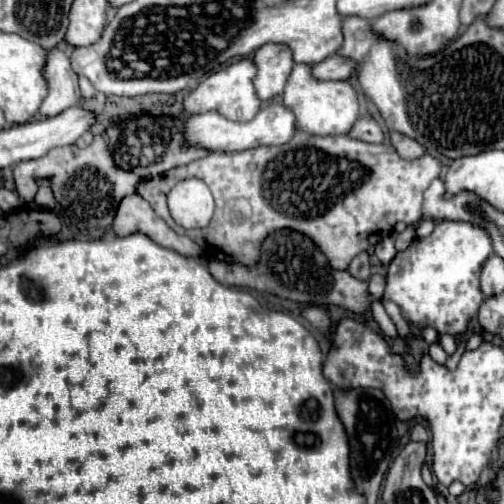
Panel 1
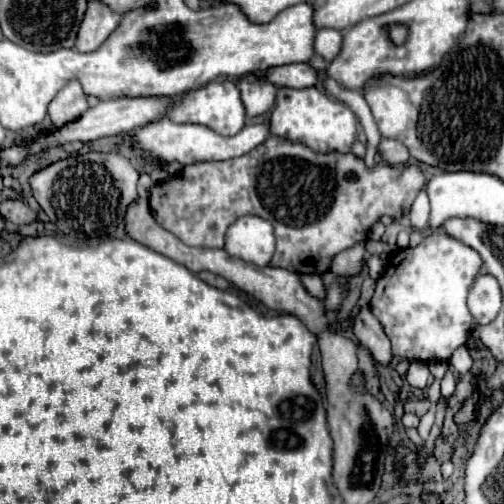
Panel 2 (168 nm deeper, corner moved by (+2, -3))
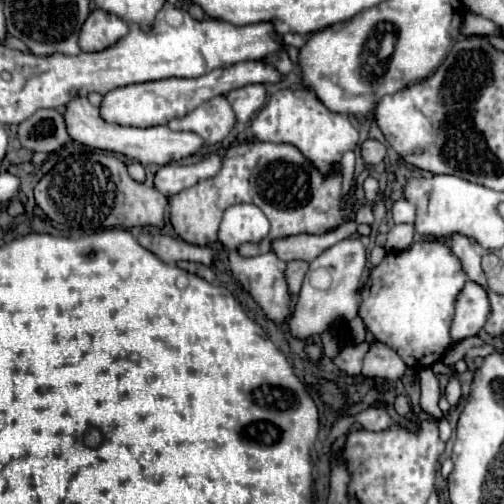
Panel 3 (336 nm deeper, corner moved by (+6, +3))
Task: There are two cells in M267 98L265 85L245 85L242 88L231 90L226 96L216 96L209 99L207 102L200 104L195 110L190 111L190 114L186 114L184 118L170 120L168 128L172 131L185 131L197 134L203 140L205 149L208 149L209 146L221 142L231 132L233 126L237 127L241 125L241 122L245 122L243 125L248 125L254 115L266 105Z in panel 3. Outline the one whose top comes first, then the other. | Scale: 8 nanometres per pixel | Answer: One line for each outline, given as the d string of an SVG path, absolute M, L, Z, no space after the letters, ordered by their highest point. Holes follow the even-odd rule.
M252 84L231 90L226 98L233 108L236 123L241 125L241 122L245 122L243 125L248 125L254 115L266 105L268 96L265 85Z
M216 96L200 104L184 118L168 122L172 131L185 131L197 134L203 140L205 149L221 142L231 128L237 127L235 114L226 96Z

